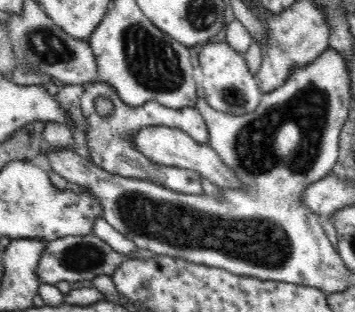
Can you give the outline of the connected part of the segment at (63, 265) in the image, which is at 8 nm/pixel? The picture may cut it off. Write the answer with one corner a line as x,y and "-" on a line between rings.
93,233
87,237
67,236
51,241
43,249
39,263
35,267
35,276
39,283
56,285
60,281
77,282
92,280
98,275
110,276
127,257
116,253
107,243
104,243

